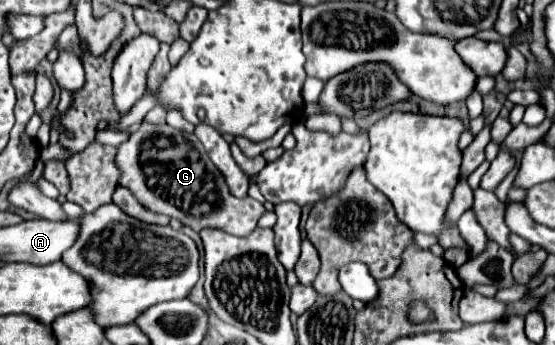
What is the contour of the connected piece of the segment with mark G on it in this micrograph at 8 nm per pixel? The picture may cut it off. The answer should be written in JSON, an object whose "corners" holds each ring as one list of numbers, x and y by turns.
{"corners":[[142,122,138,132,130,134,128,142,118,146,116,164,120,164,120,186,128,188,144,208,168,214,196,232,202,228,220,228,234,236,248,236,266,212,266,208,250,196,232,196,224,176,212,164,200,140,168,124]]}

